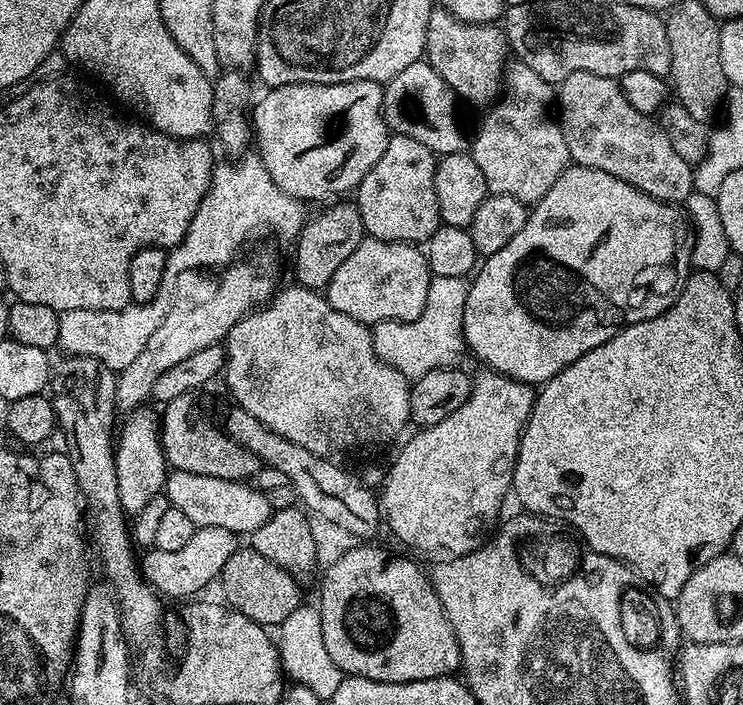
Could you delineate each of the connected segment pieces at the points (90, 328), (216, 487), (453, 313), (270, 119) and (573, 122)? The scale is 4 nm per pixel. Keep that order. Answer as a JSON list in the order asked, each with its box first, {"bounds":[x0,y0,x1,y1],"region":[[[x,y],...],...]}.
[{"bounds":[58,303,162,374],"region":[[[131,303],[123,310],[70,310],[60,313],[58,348],[68,356],[85,356],[102,362],[119,374],[142,354],[142,346],[150,342],[150,334],[158,330],[162,308],[159,303]]]},{"bounds":[166,471,274,534],"region":[[[169,471],[166,495],[169,505],[182,510],[182,514],[187,514],[190,522],[194,522],[197,528],[222,526],[222,530],[230,530],[237,534],[250,534],[258,530],[258,526],[269,520],[274,511],[268,501],[267,492],[259,490],[251,483],[210,478],[206,474]]]},{"bounds":[371,276,469,381],"region":[[[432,276],[426,294],[426,306],[414,322],[402,324],[399,320],[384,320],[371,325],[374,354],[383,364],[389,364],[409,381],[430,374],[430,370],[459,365],[460,355],[465,355],[464,311],[469,281],[465,277],[442,278]]]},{"bounds":[252,80,390,202],"region":[[[355,80],[345,84],[287,84],[281,88],[268,88],[265,96],[255,101],[252,122],[254,125],[254,144],[258,149],[260,161],[266,166],[270,178],[287,196],[293,196],[301,202],[308,200],[324,200],[329,198],[340,198],[343,192],[351,193],[370,174],[374,162],[382,158],[382,150],[386,150],[390,129],[388,121],[384,118],[384,89],[375,80]]]},{"bounds":[554,72,694,205],"region":[[[575,72],[560,81],[554,100],[572,164],[614,174],[614,178],[622,178],[622,182],[664,204],[679,205],[687,201],[688,195],[694,191],[693,165],[677,155],[653,117],[638,114],[638,110],[626,102],[626,94],[622,94],[613,77]]]}]

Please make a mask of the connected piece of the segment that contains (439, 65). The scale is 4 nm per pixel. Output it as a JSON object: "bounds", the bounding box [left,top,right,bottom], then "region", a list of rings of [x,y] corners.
{"bounds":[423,6,510,106],"region":[[[436,6],[426,30],[423,59],[463,103],[465,100],[468,104],[488,106],[501,95],[510,49],[503,27],[495,23],[468,24],[442,6]]]}

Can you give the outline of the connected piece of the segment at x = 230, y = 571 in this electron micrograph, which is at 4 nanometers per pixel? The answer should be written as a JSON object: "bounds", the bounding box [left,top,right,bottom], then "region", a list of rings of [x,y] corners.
{"bounds":[218,546,302,626],"region":[[[250,546],[237,547],[236,552],[230,554],[226,566],[222,566],[218,584],[224,587],[223,599],[229,608],[246,614],[246,618],[265,626],[279,626],[302,605],[301,581],[282,570],[282,566],[274,566],[270,558],[262,558],[262,554],[258,554]]]}

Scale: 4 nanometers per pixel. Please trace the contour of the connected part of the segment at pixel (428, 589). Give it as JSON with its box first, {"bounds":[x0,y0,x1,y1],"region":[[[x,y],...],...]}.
{"bounds":[318,548,461,684],"region":[[[352,548],[325,570],[318,603],[322,637],[327,653],[344,674],[405,684],[426,678],[442,678],[461,671],[460,647],[442,602],[432,589],[431,579],[415,559],[407,559],[387,556],[380,548]]]}

